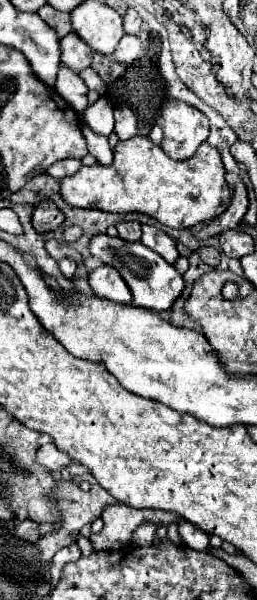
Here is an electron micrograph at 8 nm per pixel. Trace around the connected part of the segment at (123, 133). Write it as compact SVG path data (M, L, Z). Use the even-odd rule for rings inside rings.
M129 107L115 109L115 133L119 139L131 139L137 133L137 119Z

